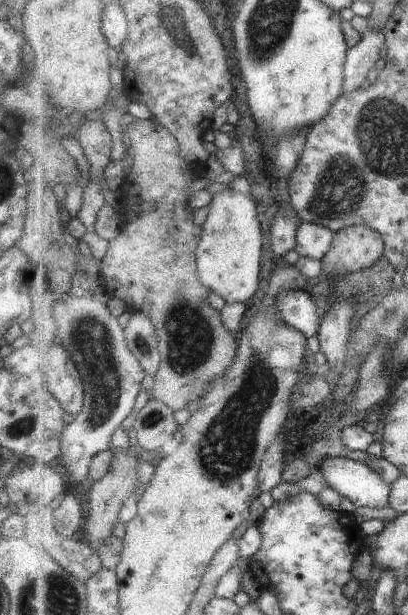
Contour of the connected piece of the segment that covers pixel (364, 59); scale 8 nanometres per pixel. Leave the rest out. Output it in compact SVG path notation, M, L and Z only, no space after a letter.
M382 30L366 32L358 45L350 48L345 63L345 91L361 88L372 67L380 59L380 49L385 46Z

